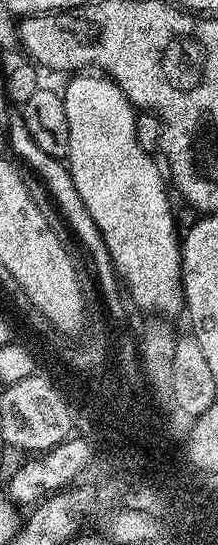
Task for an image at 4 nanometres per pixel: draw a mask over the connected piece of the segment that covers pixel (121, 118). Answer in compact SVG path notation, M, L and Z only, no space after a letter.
M82 72L71 78L74 79L67 84L66 90L64 89L62 103L68 112L68 165L76 189L102 233L104 244L110 249L111 260L115 264L118 278L128 291L129 301L134 301L142 310L151 310L149 313L154 316L178 313L181 315L184 310L184 246L180 241L180 230L178 234L178 226L174 223L174 210L170 207L170 198L166 195L167 179L160 166L158 171L158 166L154 163L155 155L140 148L136 140L135 107L113 79L101 73Z

